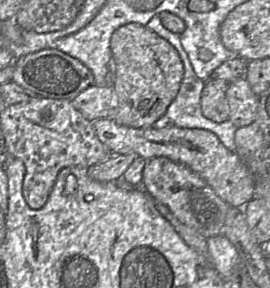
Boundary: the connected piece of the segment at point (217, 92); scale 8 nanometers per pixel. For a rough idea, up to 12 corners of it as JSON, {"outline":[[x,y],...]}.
{"outline":[[210,78],[201,93],[203,115],[214,122],[229,119],[229,82]]}

